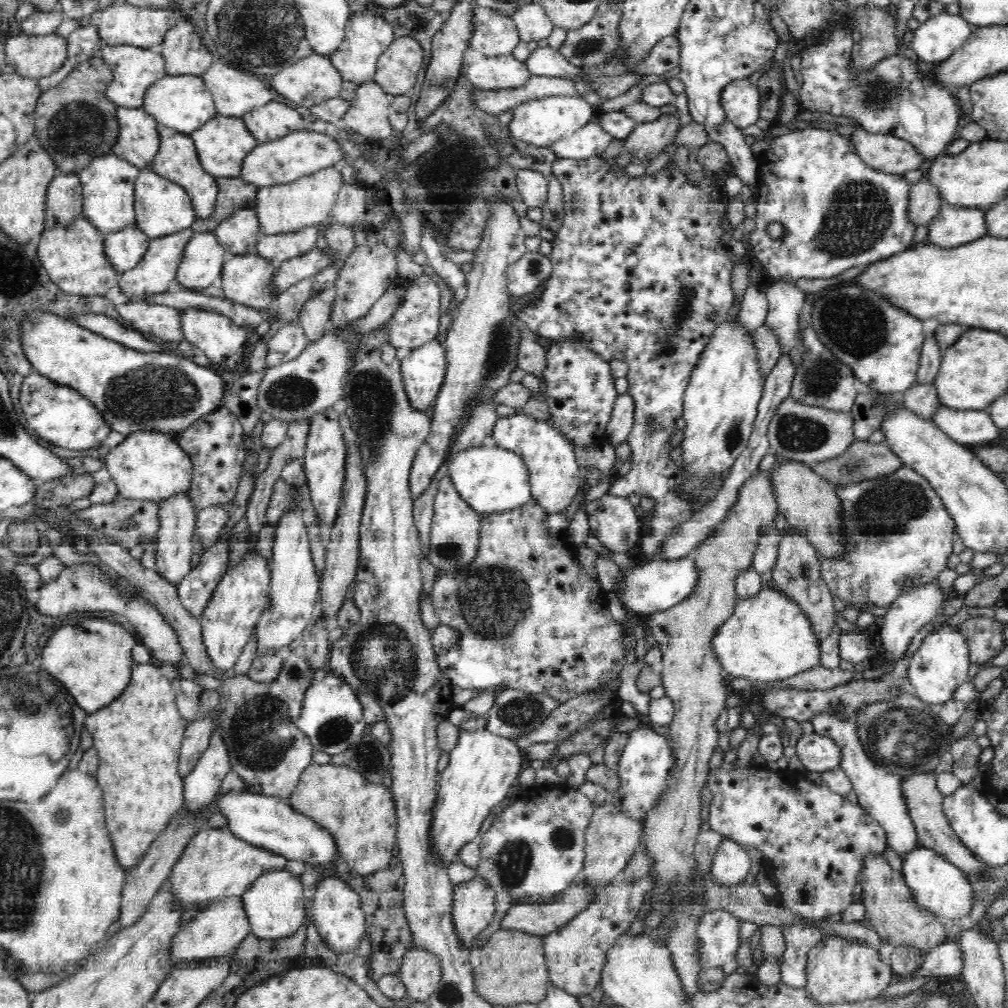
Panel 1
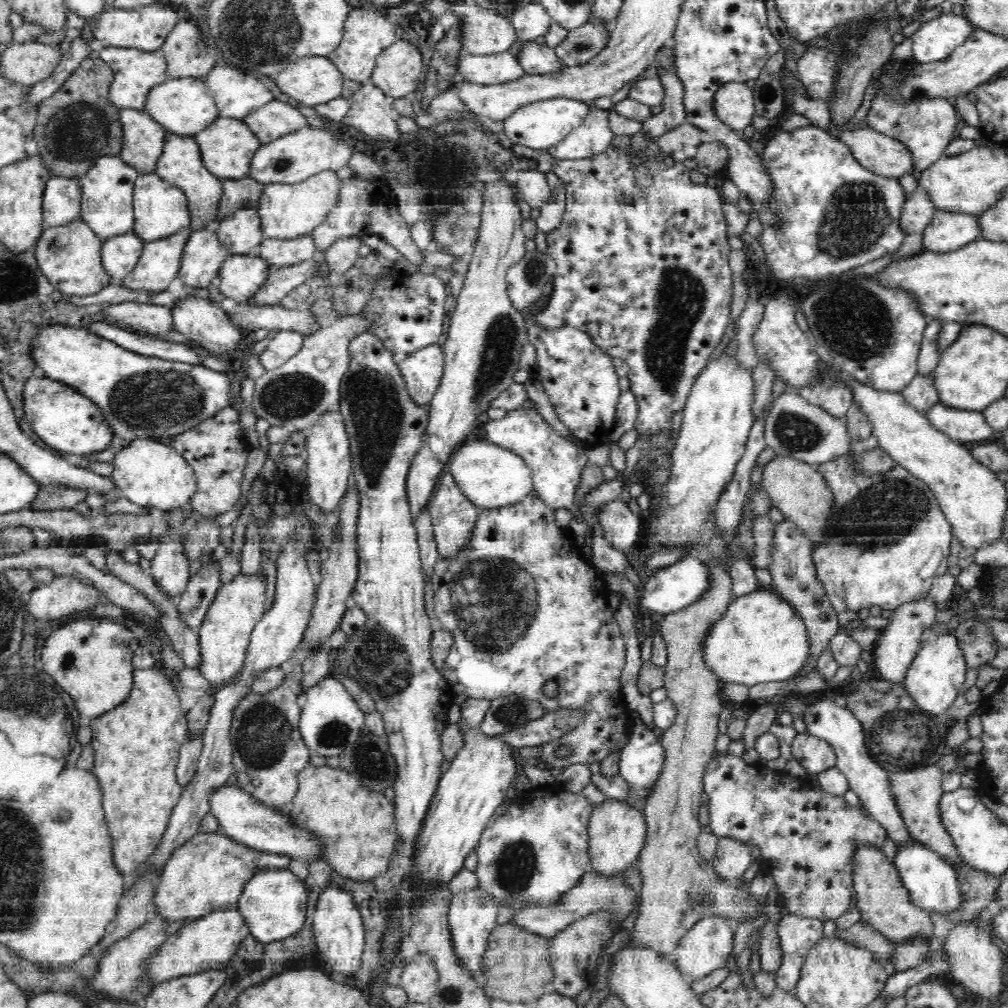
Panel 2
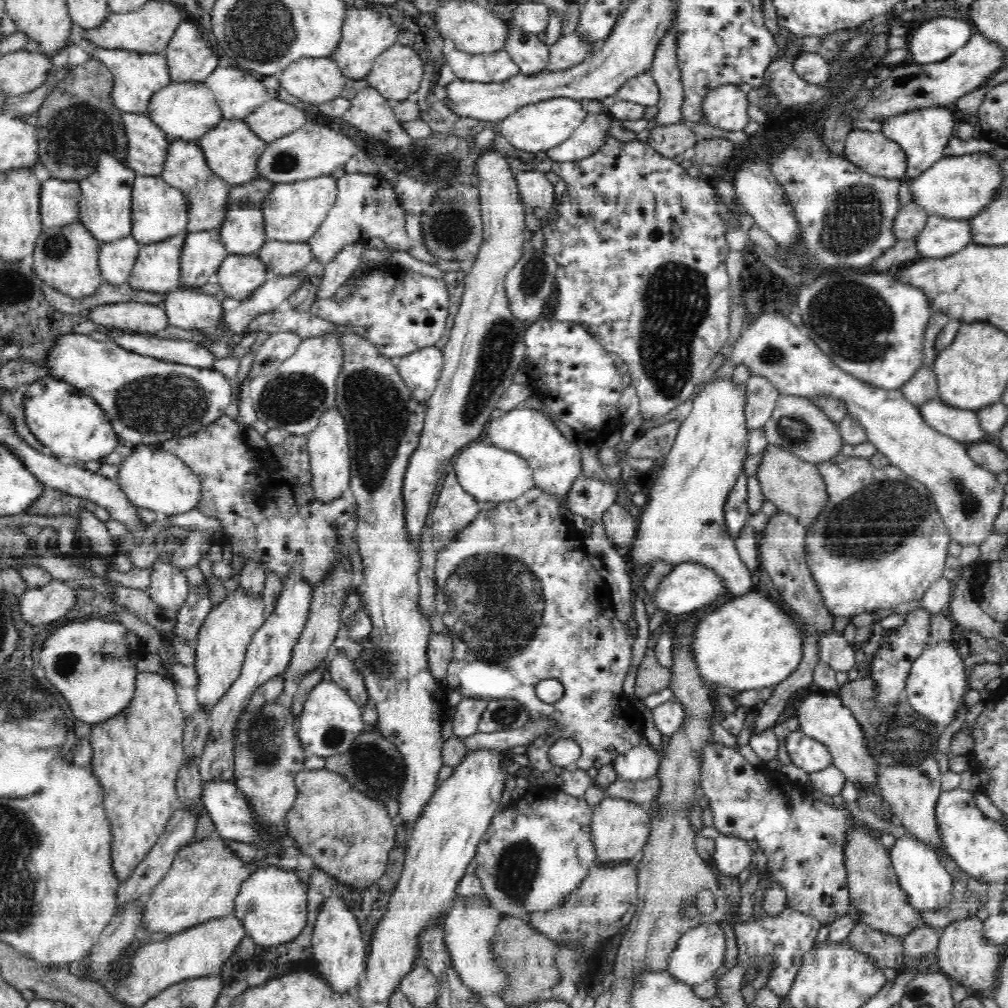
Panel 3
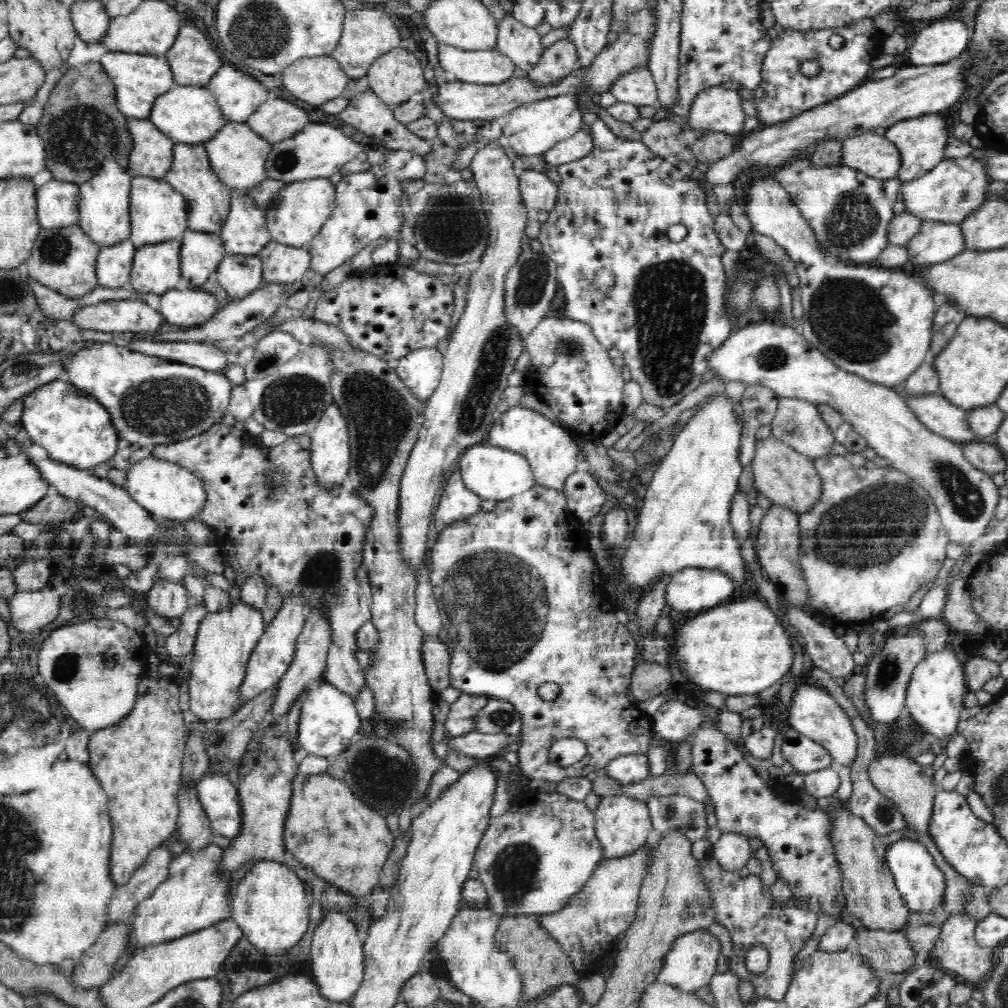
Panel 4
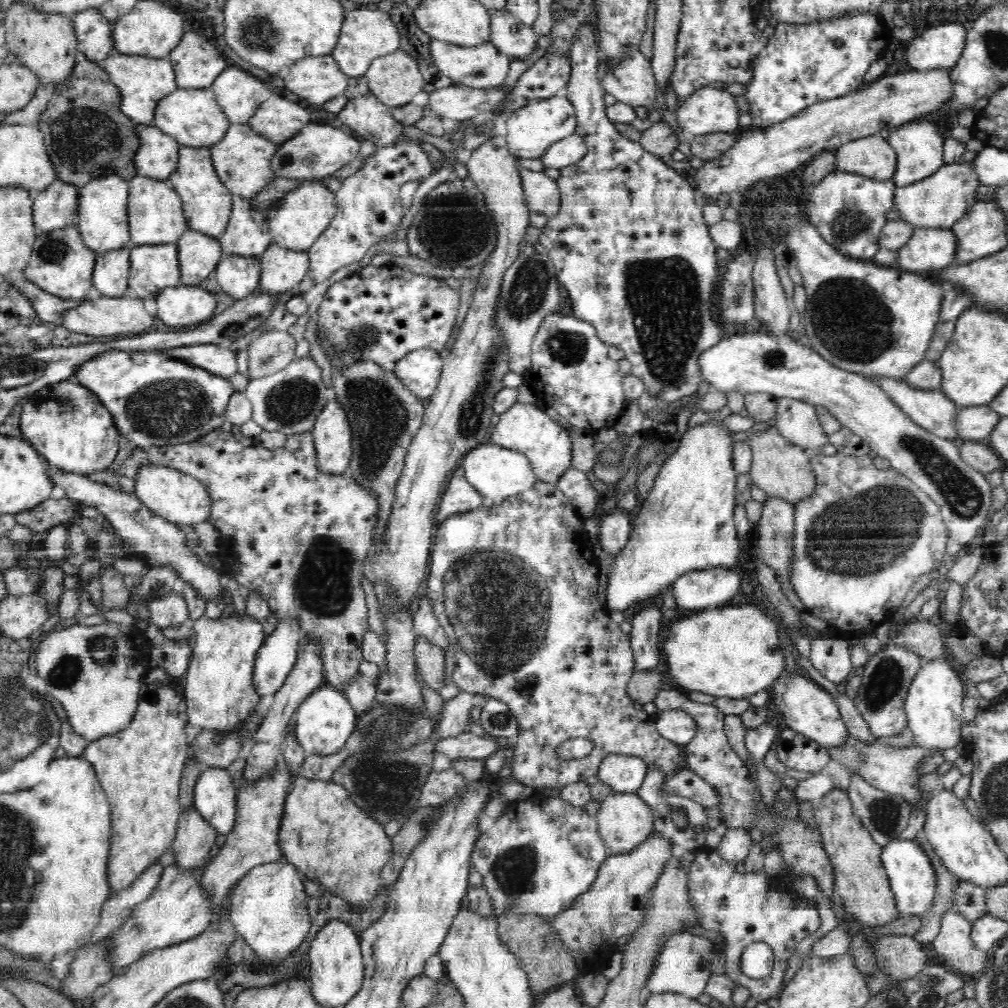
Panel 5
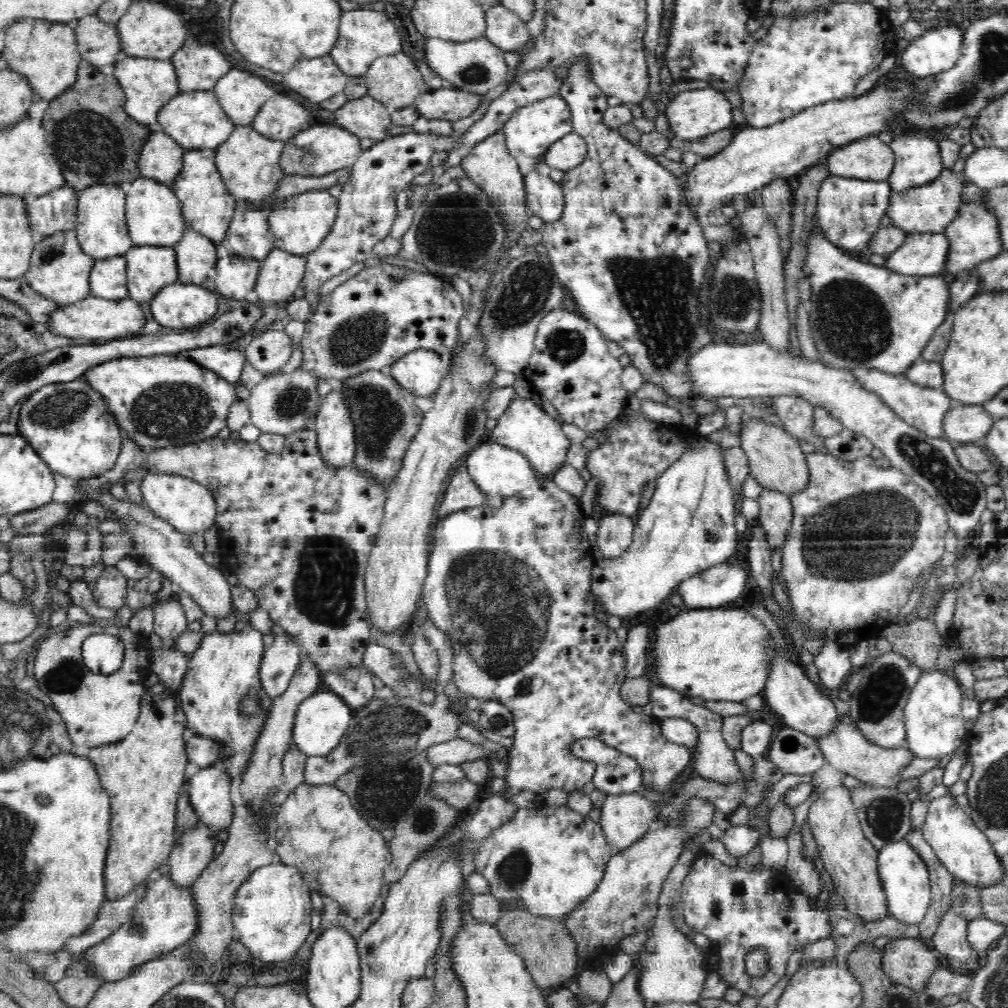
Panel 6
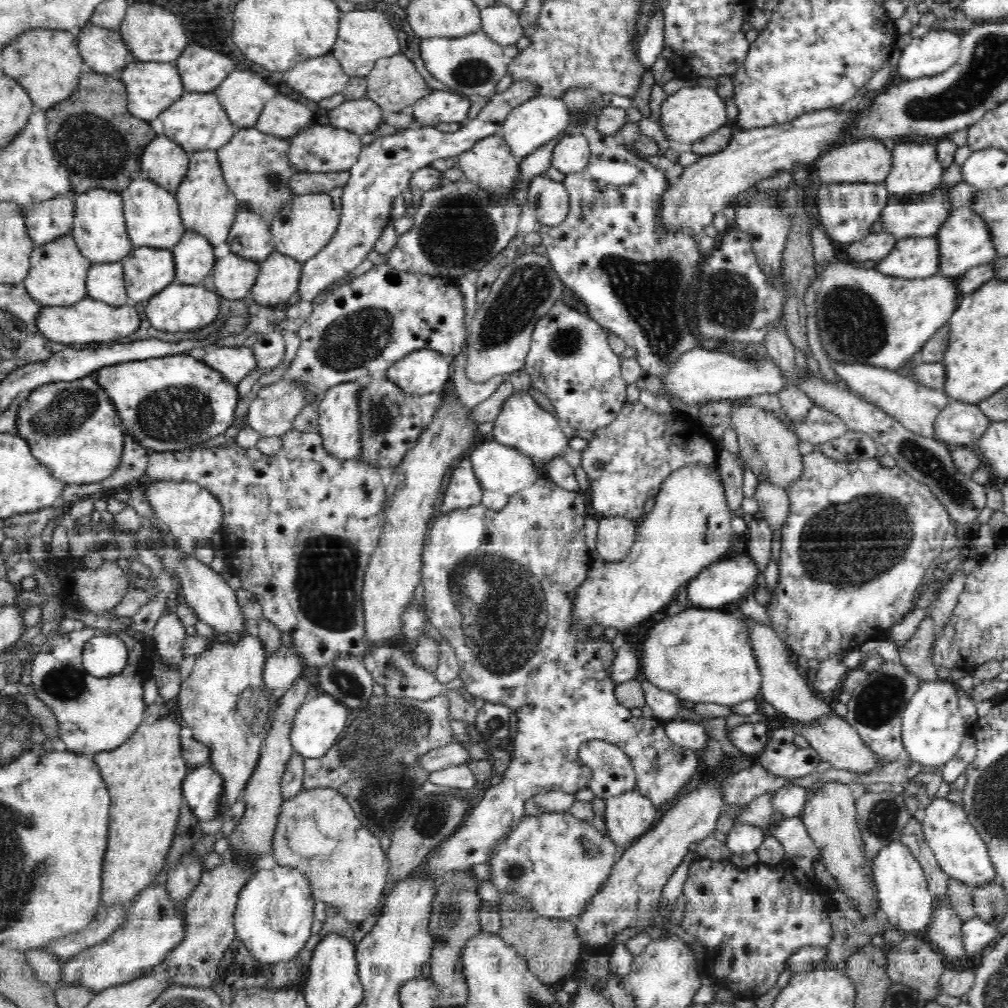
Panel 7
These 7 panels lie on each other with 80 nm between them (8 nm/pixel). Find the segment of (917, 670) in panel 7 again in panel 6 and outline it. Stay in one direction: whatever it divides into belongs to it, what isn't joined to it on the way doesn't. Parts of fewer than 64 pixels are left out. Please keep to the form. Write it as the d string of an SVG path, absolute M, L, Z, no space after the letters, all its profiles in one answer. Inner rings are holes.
M915 619L910 623L892 623L877 638L886 638L893 646L893 651L907 658L914 666L920 670L930 670L936 666L936 660L940 656L940 645L943 643L945 636L941 635L936 628L935 622L930 619Z

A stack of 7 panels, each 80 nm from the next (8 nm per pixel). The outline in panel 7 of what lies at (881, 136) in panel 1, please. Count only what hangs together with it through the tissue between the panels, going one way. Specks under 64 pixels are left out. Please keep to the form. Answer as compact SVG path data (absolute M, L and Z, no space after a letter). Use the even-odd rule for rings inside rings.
M870 138L861 141L840 144L830 150L824 157L818 157L811 167L813 176L821 184L832 182L884 182L893 165L892 152L886 149L884 143L878 139Z

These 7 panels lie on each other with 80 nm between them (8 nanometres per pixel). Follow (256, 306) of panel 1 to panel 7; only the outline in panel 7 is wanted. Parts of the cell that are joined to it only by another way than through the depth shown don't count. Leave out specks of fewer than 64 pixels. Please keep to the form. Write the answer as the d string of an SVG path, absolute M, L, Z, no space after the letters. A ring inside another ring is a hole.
M232 253L217 258L213 268L217 294L227 300L244 299L254 287L259 265L259 262Z

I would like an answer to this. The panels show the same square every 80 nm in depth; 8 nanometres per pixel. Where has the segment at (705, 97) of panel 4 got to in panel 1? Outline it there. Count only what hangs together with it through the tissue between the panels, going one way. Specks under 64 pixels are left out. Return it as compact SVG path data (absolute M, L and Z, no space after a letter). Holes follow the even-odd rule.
M748 77L731 82L721 98L725 116L739 129L754 124L760 118L760 93L758 86Z

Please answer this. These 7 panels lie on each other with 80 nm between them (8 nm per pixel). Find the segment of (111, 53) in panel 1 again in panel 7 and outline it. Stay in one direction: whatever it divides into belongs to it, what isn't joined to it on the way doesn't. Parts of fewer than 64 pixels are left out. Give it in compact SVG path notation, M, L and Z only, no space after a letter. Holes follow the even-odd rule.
M131 59L120 72L120 80L127 89L127 109L132 116L142 121L152 121L166 110L175 100L180 99L185 90L174 62L142 62Z

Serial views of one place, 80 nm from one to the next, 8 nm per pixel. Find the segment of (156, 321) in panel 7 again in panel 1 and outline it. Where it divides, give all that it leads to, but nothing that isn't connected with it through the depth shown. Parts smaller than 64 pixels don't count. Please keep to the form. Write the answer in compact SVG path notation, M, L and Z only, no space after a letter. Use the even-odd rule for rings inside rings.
M188 308L188 310L182 310L181 314L185 339L194 348L202 351L207 358L212 358L212 362L216 366L220 366L224 370L232 370L236 366L236 362L242 362L244 344L248 340L248 332L244 327L237 326L230 318L223 316L220 312Z

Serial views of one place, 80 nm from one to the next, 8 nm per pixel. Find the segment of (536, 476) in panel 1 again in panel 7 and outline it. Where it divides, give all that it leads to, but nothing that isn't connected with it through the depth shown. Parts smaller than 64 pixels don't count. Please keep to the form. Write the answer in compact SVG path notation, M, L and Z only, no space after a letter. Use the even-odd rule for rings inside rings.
M514 392L505 400L502 410L494 421L490 438L516 449L537 462L542 462L544 466L550 464L554 458L562 456L562 452L569 448L569 439L562 431L561 421L540 407L528 392Z

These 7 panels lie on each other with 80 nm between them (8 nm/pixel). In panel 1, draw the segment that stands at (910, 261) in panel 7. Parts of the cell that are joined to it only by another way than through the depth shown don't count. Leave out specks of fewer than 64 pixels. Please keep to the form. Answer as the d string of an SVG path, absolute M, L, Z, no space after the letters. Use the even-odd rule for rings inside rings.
M944 202L941 212L926 226L926 242L956 247L985 237L988 234L986 212L982 207L954 206Z

